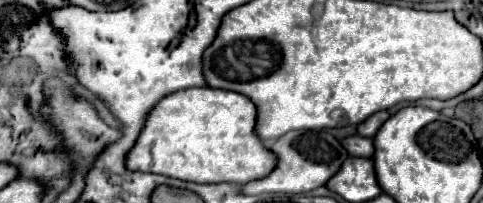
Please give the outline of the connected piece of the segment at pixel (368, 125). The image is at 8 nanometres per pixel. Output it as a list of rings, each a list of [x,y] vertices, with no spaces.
[[[382,110],[382,112],[376,112],[374,116],[370,116],[370,118],[366,118],[362,124],[358,124],[356,126],[356,132],[360,134],[360,136],[368,136],[368,138],[372,138],[374,136],[374,132],[378,132],[378,128],[382,126],[382,122],[386,122],[388,120],[388,112],[386,110]]]

